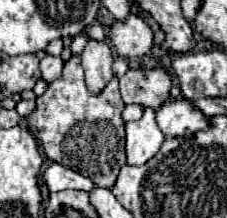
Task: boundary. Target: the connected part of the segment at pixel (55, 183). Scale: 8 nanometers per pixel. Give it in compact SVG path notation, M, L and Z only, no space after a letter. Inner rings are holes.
M52 162L44 172L42 172L42 180L48 186L50 192L58 192L64 188L74 188L74 190L92 190L94 182L58 162Z

